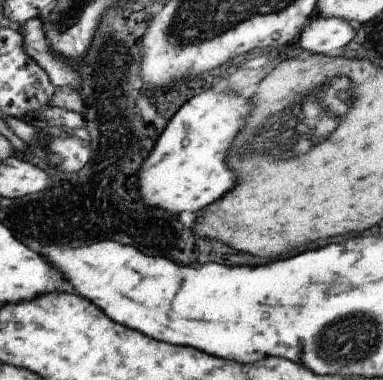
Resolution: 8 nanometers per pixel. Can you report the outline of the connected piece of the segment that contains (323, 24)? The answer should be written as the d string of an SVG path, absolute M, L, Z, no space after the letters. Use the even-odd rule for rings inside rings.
M315 16L304 27L297 43L304 51L331 57L339 54L354 39L356 30L357 25L346 19Z

